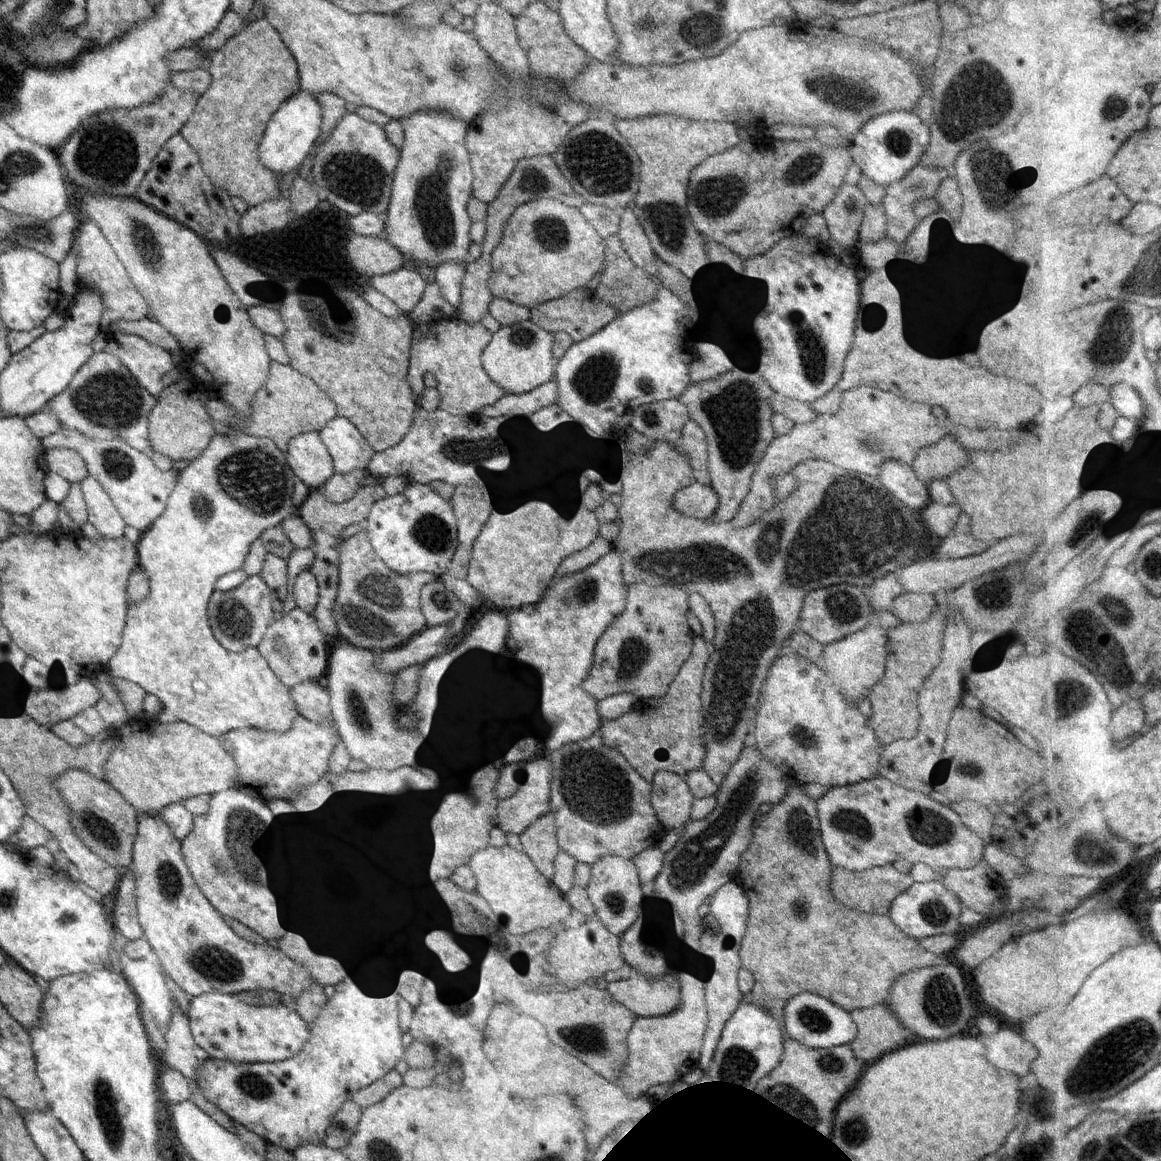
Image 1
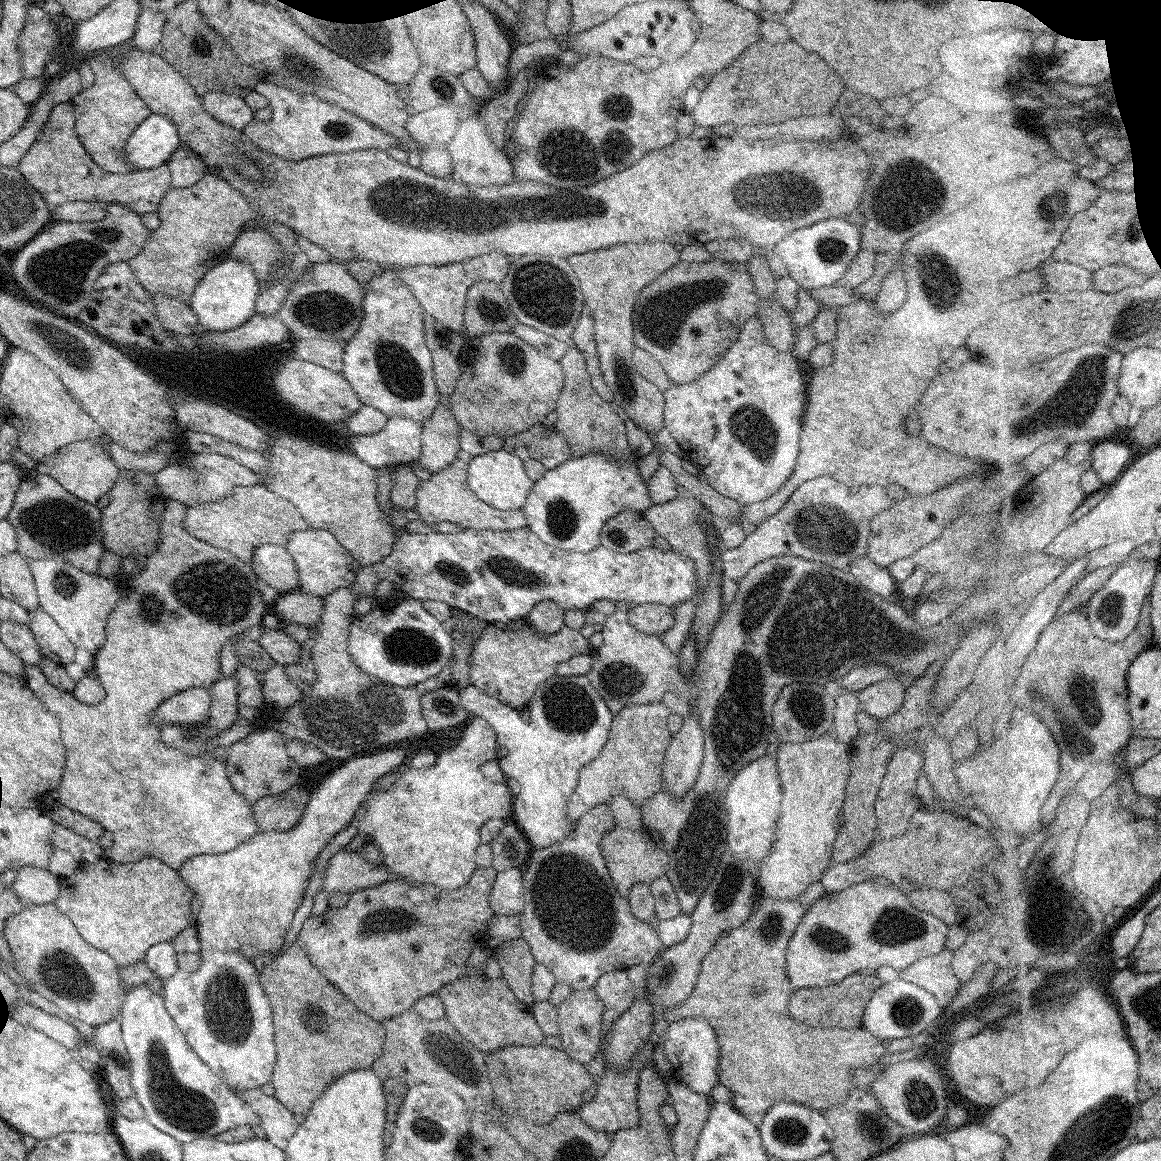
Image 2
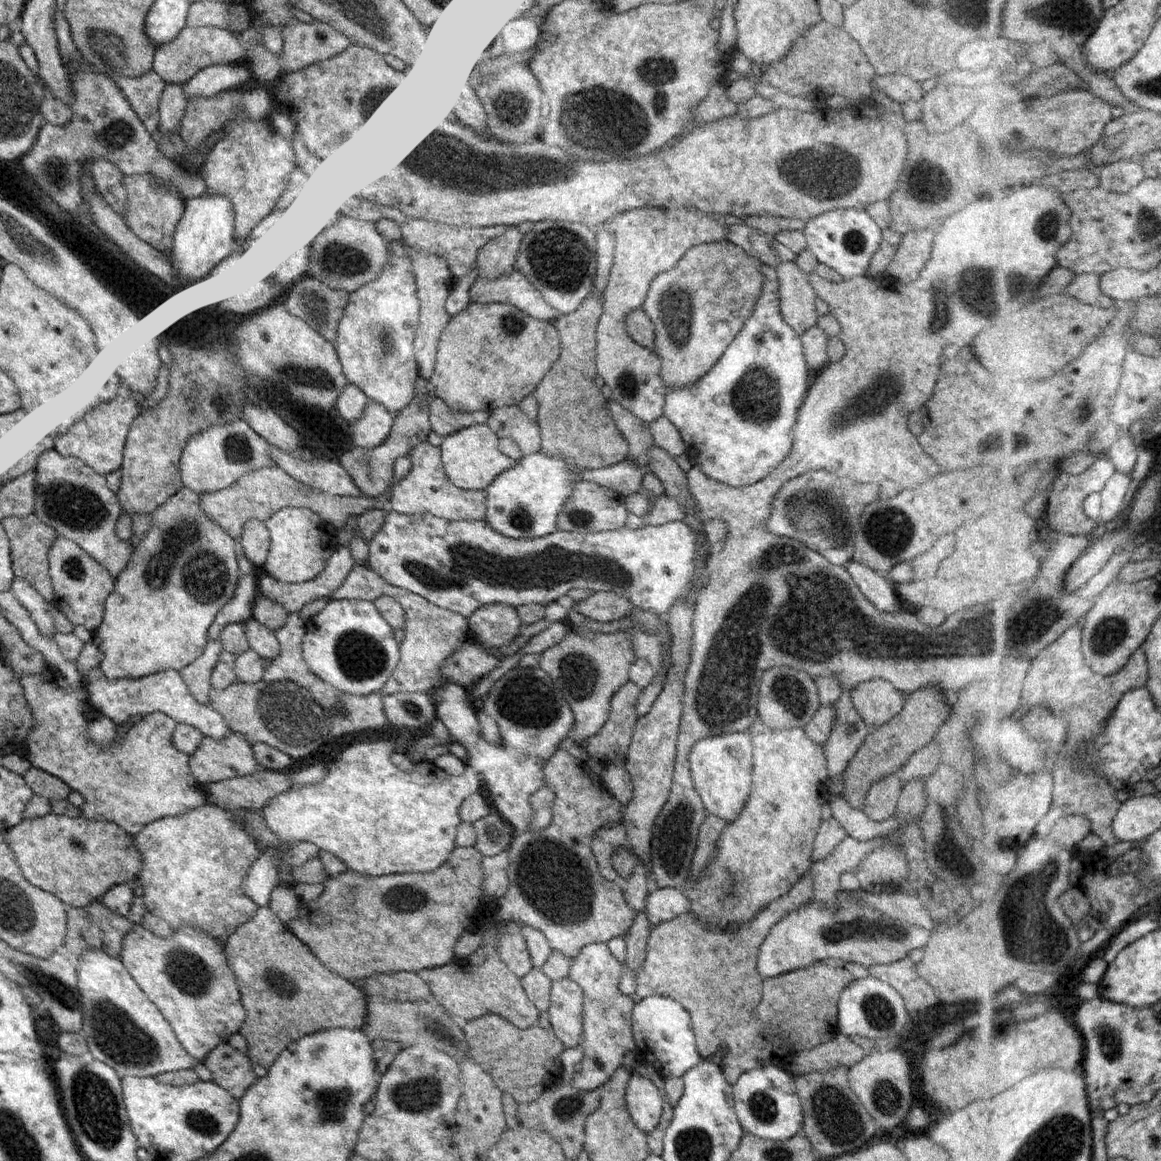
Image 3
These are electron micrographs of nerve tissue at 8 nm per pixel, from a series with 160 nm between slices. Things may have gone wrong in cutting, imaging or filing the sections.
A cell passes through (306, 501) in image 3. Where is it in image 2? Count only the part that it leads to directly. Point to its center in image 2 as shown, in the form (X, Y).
(258, 516)

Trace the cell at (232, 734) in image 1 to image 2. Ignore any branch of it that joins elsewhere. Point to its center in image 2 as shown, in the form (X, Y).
(249, 901)

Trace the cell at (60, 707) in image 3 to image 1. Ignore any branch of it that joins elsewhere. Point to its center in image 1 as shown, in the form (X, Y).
(243, 485)

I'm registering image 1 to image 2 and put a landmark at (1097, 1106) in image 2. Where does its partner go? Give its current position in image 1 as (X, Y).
(1122, 1027)

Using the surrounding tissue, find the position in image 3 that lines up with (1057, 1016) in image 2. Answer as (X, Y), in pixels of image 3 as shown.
(1019, 1035)

